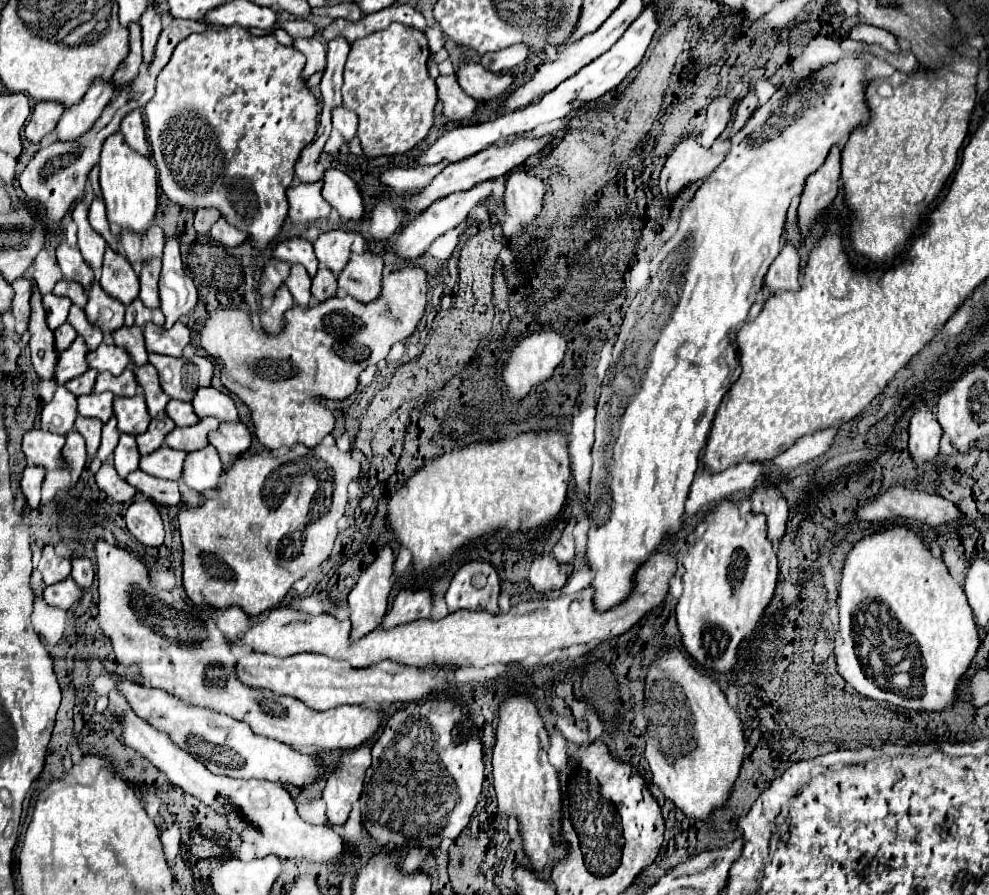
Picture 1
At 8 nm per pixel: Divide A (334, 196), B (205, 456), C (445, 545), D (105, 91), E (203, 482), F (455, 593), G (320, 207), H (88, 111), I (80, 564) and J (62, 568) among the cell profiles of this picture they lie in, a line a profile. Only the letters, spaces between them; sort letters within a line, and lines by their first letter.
A
B E
C
D H
F
G
I
J

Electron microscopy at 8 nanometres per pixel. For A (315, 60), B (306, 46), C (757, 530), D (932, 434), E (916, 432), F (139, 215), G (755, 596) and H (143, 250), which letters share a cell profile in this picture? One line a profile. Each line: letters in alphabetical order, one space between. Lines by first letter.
A B
C G
D E
F
H

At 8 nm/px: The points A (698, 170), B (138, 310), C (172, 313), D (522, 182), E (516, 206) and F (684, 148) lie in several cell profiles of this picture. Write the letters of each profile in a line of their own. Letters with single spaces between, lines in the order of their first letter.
A F
B
C
D E

